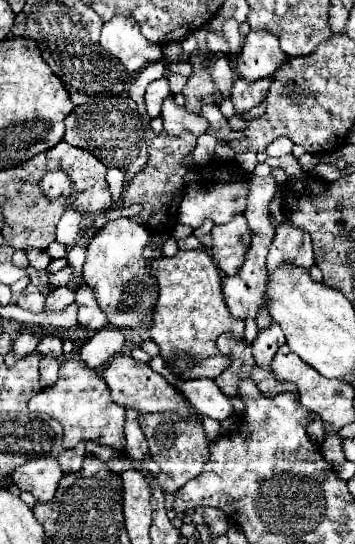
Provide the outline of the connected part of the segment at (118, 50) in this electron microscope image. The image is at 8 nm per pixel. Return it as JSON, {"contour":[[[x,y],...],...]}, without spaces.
{"contour":[[[114,16],[112,20],[104,22],[100,44],[112,52],[126,70],[138,72],[150,62],[162,60],[162,46],[148,42],[140,34],[140,26],[132,18]]]}

